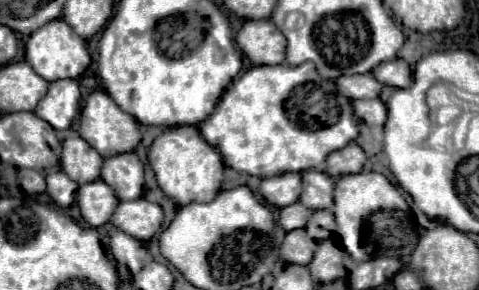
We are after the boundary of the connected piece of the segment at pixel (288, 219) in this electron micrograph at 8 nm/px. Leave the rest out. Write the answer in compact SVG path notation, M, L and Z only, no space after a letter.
M296 202L296 204L280 210L280 220L278 222L286 232L290 232L290 230L296 230L296 228L304 228L310 216L312 216L312 210L302 206L300 202Z

